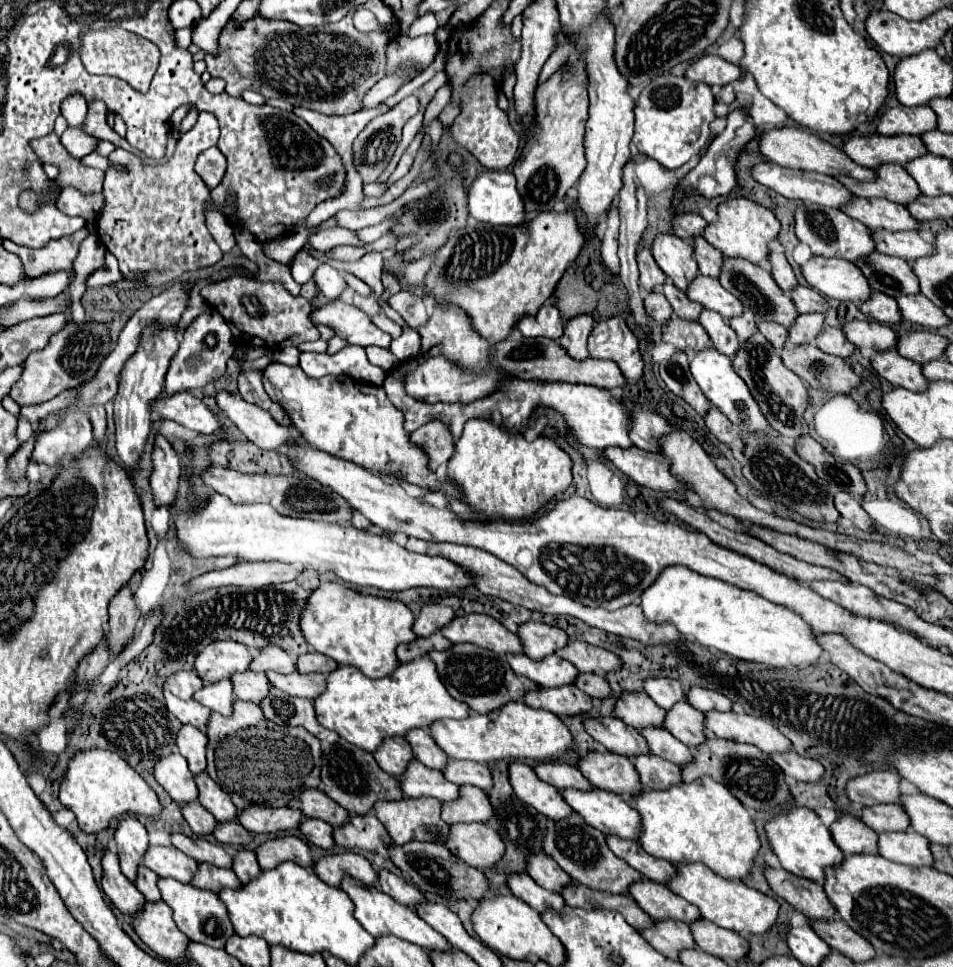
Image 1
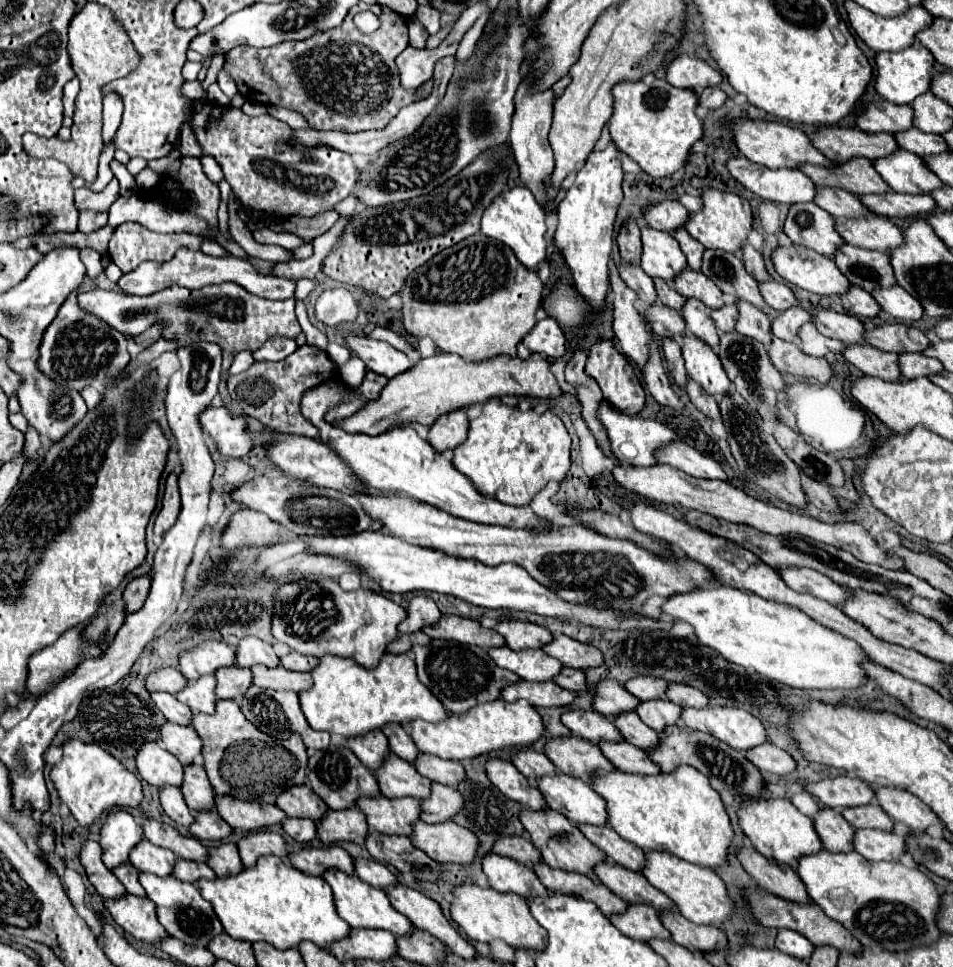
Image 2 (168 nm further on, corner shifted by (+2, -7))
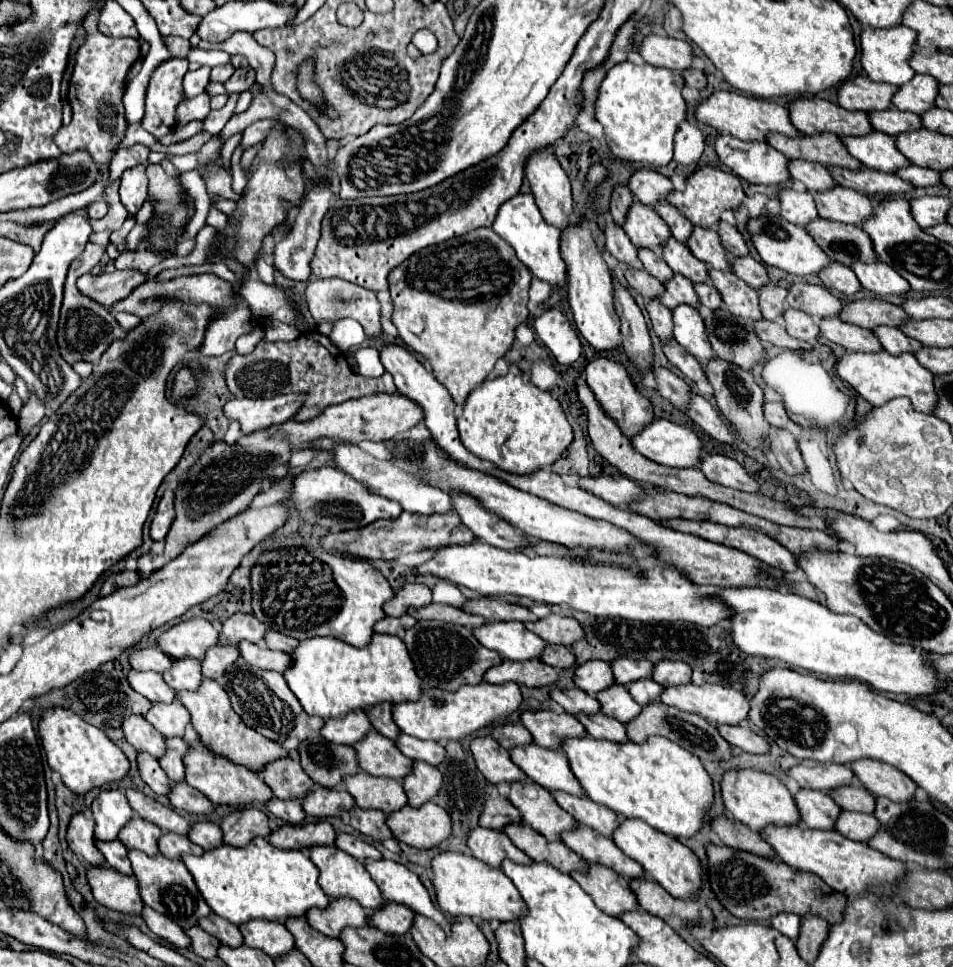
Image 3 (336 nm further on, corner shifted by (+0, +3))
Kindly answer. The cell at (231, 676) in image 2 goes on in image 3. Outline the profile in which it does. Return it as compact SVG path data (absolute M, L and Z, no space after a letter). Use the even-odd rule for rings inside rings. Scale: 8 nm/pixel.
M214 646L212 650L208 650L208 654L202 660L204 678L218 680L232 664L236 664L238 658L240 650L236 646Z

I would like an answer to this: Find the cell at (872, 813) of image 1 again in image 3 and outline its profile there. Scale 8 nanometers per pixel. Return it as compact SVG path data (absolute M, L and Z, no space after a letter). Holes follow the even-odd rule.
M852 784L852 786L842 786L840 790L832 790L830 796L842 810L854 810L854 812L864 812L864 814L874 814L876 808L876 798L864 786Z

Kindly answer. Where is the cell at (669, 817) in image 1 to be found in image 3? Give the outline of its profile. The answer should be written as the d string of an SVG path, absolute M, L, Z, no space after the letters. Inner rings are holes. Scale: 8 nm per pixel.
M592 736L564 740L574 776L590 800L610 808L622 818L638 818L672 838L696 836L714 804L714 784L700 758L666 738L650 738L648 744L600 742Z

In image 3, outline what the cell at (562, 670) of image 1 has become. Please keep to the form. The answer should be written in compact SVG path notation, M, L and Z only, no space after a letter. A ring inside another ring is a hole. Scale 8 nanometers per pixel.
M488 622L474 630L478 642L496 650L502 658L524 662L536 660L546 650L546 642L530 632L522 622Z

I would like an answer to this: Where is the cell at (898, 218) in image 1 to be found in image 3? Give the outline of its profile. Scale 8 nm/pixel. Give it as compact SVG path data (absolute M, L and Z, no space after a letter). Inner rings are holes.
M790 160L790 174L794 180L800 180L806 184L806 188L814 192L826 192L836 186L836 180L830 176L830 170L816 162L804 162L804 160Z

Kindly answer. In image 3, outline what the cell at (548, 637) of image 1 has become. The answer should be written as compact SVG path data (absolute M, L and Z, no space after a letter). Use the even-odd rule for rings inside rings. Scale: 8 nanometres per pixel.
M482 598L482 600L470 600L462 610L470 612L470 614L478 614L486 620L492 622L510 622L510 620L518 620L518 622L536 622L538 618L524 606L518 604L508 604L508 602L500 602L500 600L490 600L490 598Z

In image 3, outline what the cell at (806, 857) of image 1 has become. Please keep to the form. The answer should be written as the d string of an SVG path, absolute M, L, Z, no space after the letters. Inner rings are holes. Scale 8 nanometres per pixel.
M730 770L722 780L722 800L726 810L740 820L750 830L762 834L766 826L796 826L800 824L800 812L796 808L794 796L788 788L772 774L756 772L756 770Z

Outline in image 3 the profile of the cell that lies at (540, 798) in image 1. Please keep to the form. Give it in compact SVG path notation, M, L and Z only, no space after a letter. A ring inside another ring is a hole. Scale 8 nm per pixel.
M492 736L476 738L470 744L478 770L488 778L488 782L522 782L526 774L512 762L510 752L504 750Z

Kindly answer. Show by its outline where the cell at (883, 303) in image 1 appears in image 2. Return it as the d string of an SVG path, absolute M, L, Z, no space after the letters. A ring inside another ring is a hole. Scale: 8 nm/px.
M850 286L842 296L838 296L842 300L842 306L848 314L852 316L876 316L880 310L878 310L878 304L876 300L862 288L858 286Z

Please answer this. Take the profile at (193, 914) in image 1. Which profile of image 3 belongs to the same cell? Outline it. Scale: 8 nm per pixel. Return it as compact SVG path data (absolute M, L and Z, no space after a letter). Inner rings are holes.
M140 850L128 852L128 858L132 862L134 876L140 884L140 896L142 896L146 906L150 906L156 912L164 914L166 918L174 920L182 928L198 926L200 918L206 918L206 916L212 914L212 908L208 908L208 904L200 896L200 890L196 888L196 882L194 882L192 874L188 872L188 868L184 866L182 860L168 860L162 854L152 858L152 856L146 856Z

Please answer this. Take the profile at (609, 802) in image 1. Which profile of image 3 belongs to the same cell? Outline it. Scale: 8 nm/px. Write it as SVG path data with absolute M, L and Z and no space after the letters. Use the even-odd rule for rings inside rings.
M536 744L510 750L512 760L526 772L528 778L544 786L546 790L560 790L578 798L586 798L586 792L578 778L574 778L568 758L562 752L540 748Z

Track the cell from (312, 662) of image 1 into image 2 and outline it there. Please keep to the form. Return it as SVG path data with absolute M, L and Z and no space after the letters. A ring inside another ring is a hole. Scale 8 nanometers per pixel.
M288 652L284 656L280 656L280 664L288 670L298 670L298 672L310 672L314 668L314 664L318 664L318 658L314 656L306 656L300 652Z

